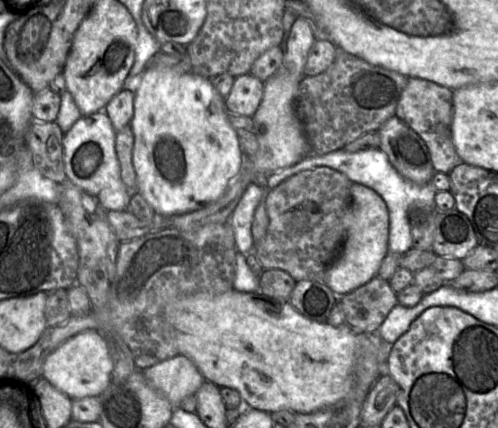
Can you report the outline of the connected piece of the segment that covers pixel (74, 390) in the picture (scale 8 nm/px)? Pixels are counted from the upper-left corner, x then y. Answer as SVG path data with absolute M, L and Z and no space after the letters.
M86 330L69 338L44 361L41 376L71 399L100 396L112 380L113 361L106 339L96 330Z

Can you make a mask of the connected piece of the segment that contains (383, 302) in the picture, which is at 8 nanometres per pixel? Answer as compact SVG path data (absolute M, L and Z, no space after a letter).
M374 277L370 282L341 297L346 324L359 332L377 332L398 304L389 281Z

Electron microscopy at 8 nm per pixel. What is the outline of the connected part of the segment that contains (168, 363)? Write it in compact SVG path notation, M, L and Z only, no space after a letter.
M177 355L142 370L147 383L162 394L173 410L190 395L195 395L205 382L195 364L187 357Z

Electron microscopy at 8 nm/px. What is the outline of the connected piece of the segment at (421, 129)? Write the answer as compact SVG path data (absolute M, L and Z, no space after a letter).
M408 77L407 85L398 100L395 116L425 142L435 172L450 174L455 167L463 163L452 139L453 90L426 79Z

